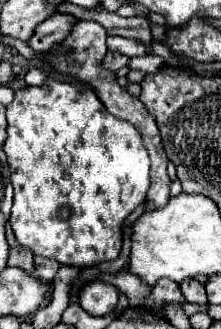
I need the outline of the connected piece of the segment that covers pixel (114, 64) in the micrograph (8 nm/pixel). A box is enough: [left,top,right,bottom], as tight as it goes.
[104,51,130,71]

